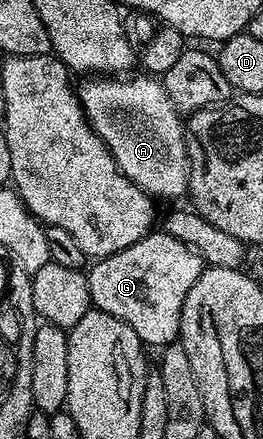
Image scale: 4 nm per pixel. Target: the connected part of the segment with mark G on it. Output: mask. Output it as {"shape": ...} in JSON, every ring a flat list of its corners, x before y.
{"shape":[[152,231,133,243,133,247,100,257,90,266,87,282,91,303,94,308,133,327,144,346,169,345,179,336,185,295,189,295,189,287,197,283,204,268,203,258,181,243,181,239,173,239,173,235,162,231]]}

